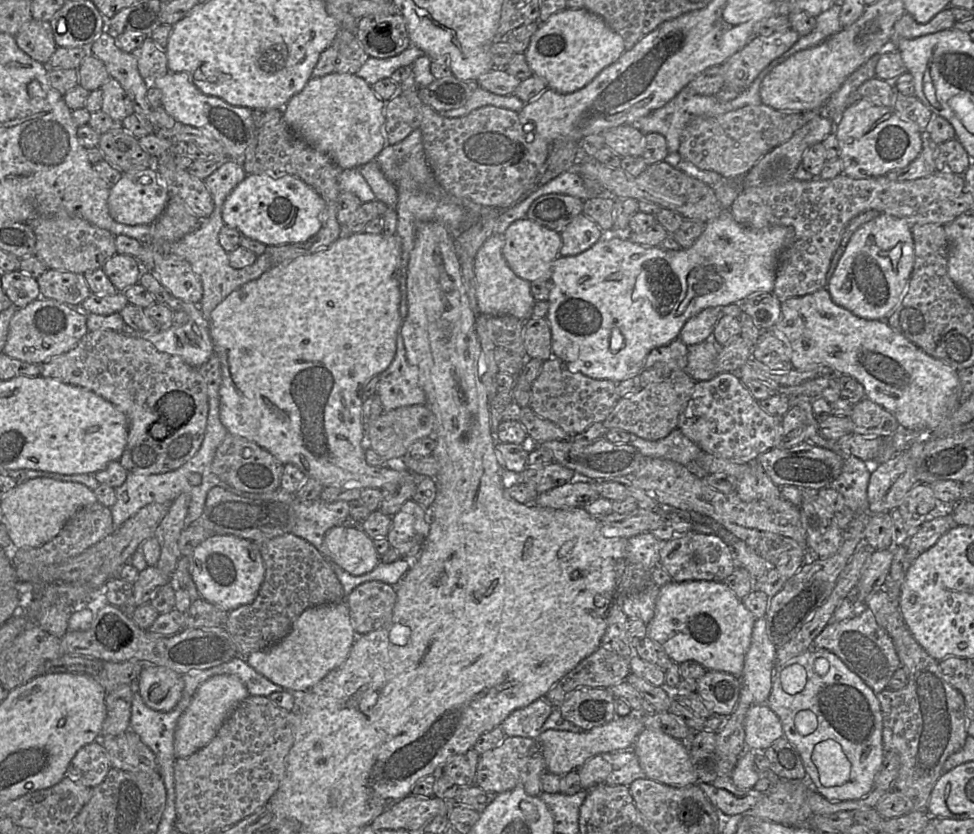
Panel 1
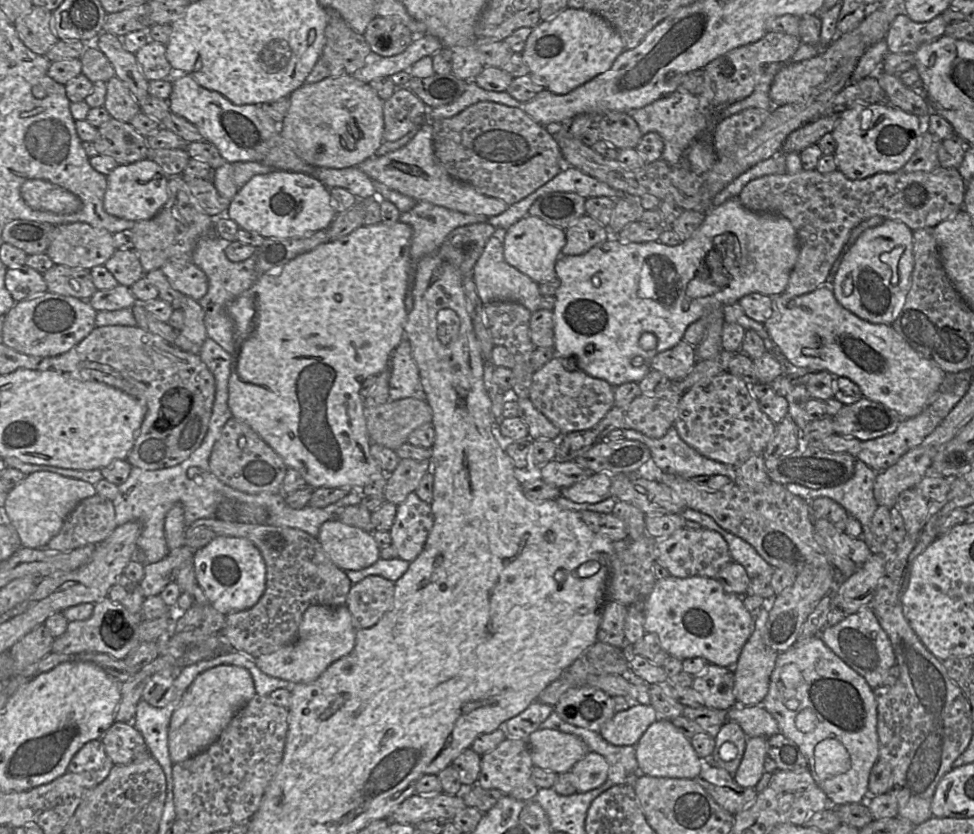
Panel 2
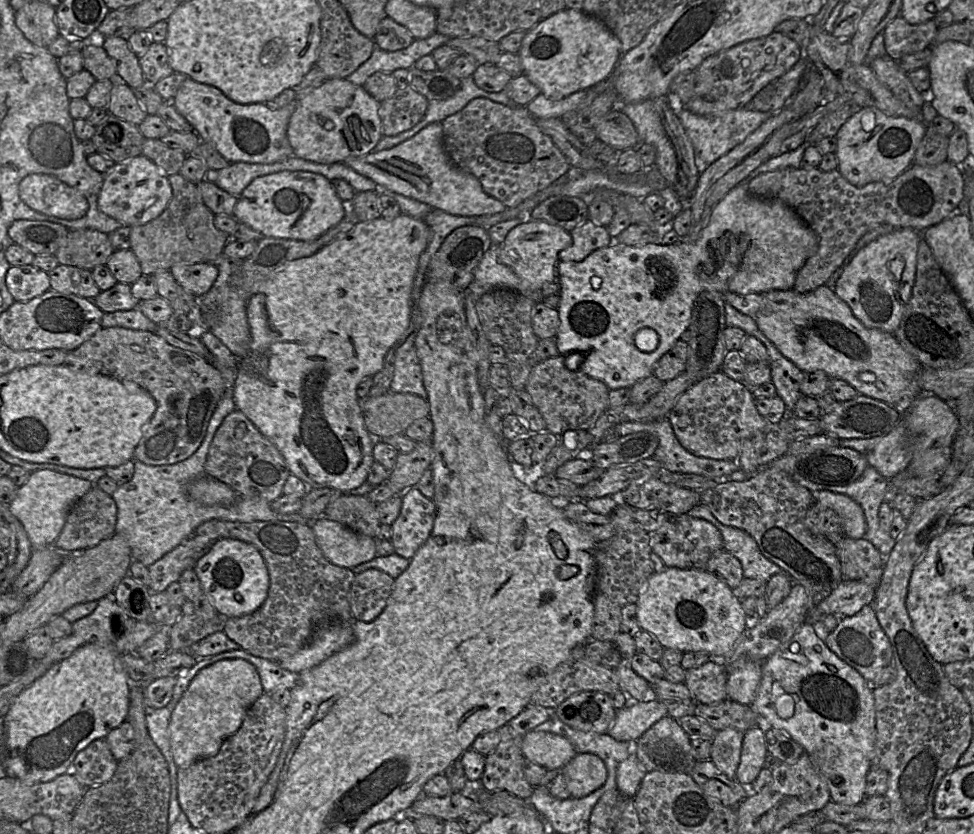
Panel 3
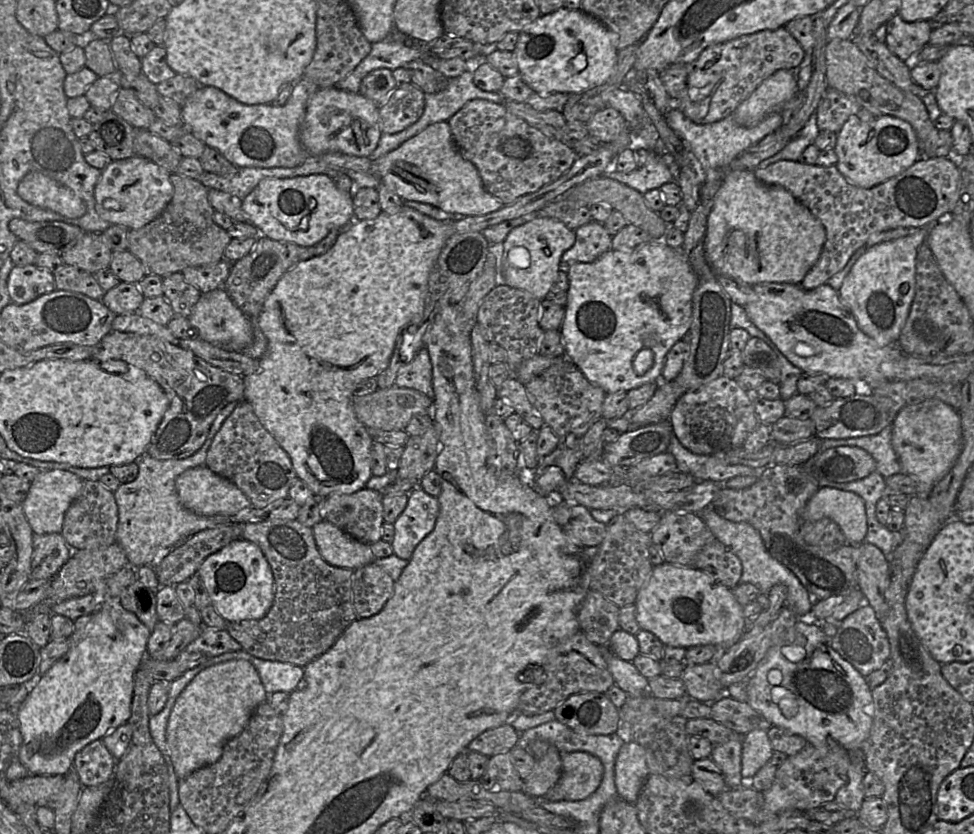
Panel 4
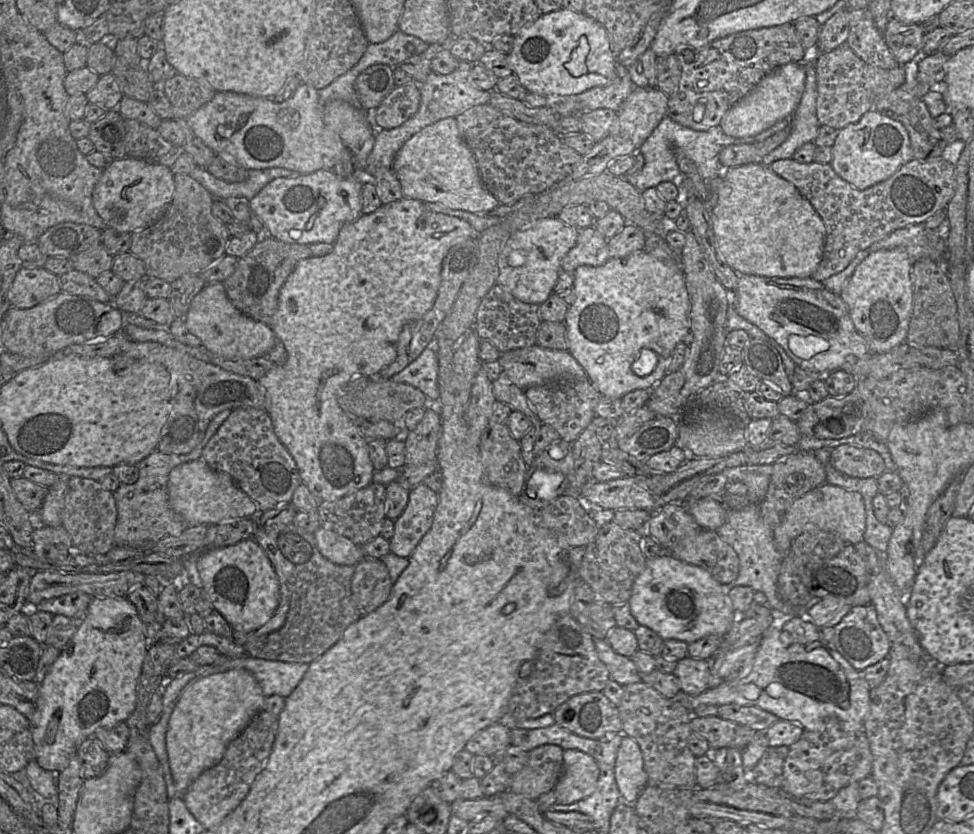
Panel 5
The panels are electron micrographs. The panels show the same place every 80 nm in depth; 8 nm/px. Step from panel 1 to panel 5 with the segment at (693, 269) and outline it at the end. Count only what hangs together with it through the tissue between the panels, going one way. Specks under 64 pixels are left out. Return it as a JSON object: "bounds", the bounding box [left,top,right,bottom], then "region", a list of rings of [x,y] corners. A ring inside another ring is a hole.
{"bounds":[563,163,826,398],"region":[[[762,163],[725,168],[717,201],[710,209],[710,215],[718,257],[738,274],[809,278],[821,261],[826,240],[822,218],[791,182]],[[644,249],[632,253],[626,257],[609,258],[607,262],[601,266],[581,265],[575,269],[573,278],[574,283],[572,288],[575,292],[576,300],[568,308],[565,320],[563,321],[567,329],[567,351],[569,351],[569,353],[583,367],[589,380],[595,386],[601,396],[610,398],[622,398],[627,393],[637,389],[652,390],[666,376],[667,367],[676,345],[679,342],[683,341],[686,334],[690,331],[690,304],[682,266],[677,261],[661,260],[659,258],[656,258]],[[643,348],[648,348],[656,353],[657,365],[650,374],[644,377],[640,377],[633,372],[632,364],[637,359],[640,351]]]}

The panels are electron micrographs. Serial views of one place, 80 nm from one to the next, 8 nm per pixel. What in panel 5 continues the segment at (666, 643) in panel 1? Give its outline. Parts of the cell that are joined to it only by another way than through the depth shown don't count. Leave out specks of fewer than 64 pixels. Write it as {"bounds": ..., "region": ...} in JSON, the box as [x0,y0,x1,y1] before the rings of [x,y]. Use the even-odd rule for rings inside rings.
{"bounds":[628,552,736,644],"region":[[[666,552],[647,560],[645,569],[633,583],[628,604],[639,625],[650,628],[663,640],[676,639],[688,644],[709,634],[723,637],[734,624],[736,614],[725,586],[717,582],[705,569],[676,559]]]}

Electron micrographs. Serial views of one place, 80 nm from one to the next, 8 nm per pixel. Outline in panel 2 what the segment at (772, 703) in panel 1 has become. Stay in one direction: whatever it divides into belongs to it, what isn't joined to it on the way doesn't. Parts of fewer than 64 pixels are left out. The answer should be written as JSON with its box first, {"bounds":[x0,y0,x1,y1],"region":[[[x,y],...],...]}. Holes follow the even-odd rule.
{"bounds":[759,636,879,806],"region":[[[813,636],[801,646],[793,645],[778,653],[770,676],[768,693],[759,704],[775,718],[779,733],[794,741],[800,748],[807,759],[812,777],[833,806],[860,803],[869,795],[869,775],[879,759],[878,713],[873,690],[862,676],[850,668],[818,636]],[[789,663],[796,663],[802,676],[801,683],[793,689],[786,688],[780,680],[782,668]],[[805,710],[811,711],[816,718],[815,728],[808,733],[800,731],[796,725],[797,716]],[[825,739],[836,739],[846,748],[851,766],[843,774],[820,779],[815,769],[814,749]]]}

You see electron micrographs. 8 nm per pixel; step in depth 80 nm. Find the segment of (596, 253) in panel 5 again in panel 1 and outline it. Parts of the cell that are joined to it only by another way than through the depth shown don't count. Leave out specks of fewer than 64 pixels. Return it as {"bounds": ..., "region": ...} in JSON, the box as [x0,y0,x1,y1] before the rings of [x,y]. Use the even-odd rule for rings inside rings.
{"bounds":[559,214,605,256],"region":[[[584,214],[576,216],[560,234],[562,246],[559,255],[561,256],[578,255],[605,236],[600,227]]]}

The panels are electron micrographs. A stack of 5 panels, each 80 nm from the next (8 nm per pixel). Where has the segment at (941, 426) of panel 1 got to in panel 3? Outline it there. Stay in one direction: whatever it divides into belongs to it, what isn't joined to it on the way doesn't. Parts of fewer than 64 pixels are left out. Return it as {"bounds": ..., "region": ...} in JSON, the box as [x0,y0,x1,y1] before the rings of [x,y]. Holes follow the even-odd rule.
{"bounds":[754,284,923,405],"region":[[[826,284],[805,294],[793,289],[760,294],[763,303],[754,318],[758,328],[803,372],[823,371],[830,378],[848,382],[858,394],[889,405],[923,394],[917,382],[922,364],[900,345],[894,334],[864,326]]]}

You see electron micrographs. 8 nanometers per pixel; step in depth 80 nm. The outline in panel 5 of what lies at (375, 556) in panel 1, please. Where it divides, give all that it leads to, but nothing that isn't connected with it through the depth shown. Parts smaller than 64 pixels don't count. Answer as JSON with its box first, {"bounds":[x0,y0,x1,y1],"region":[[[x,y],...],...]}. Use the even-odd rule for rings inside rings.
{"bounds":[314,526,365,566],"region":[[[320,526],[314,537],[320,553],[334,564],[356,566],[365,558],[362,546],[335,531]]]}

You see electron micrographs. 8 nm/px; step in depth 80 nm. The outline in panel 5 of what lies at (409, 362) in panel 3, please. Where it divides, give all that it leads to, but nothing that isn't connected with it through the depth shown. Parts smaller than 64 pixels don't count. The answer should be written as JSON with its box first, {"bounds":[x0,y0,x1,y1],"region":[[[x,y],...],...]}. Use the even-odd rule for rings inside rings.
{"bounds":[391,339,440,407],"region":[[[432,339],[419,357],[404,370],[394,375],[391,380],[409,384],[419,389],[427,397],[428,405],[434,407],[440,399],[438,368],[438,358],[434,351],[434,341]]]}

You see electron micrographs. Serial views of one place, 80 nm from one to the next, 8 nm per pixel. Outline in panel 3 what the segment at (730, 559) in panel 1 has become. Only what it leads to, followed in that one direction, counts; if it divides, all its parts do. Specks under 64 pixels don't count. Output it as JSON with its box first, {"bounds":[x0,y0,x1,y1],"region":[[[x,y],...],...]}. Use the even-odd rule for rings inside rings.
{"bounds":[648,514,723,570],"region":[[[688,514],[671,515],[662,527],[648,534],[652,551],[662,559],[666,567],[706,570],[711,556],[723,548],[722,535],[714,525]]]}

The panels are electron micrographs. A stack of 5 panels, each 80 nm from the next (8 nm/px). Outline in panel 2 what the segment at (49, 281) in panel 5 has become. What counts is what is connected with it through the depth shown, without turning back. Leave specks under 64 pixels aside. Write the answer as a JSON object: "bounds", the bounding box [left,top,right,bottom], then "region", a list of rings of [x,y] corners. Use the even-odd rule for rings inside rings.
{"bounds":[5,265,47,302],"region":[[[26,265],[8,268],[5,274],[5,286],[15,302],[47,291],[43,274]]]}

